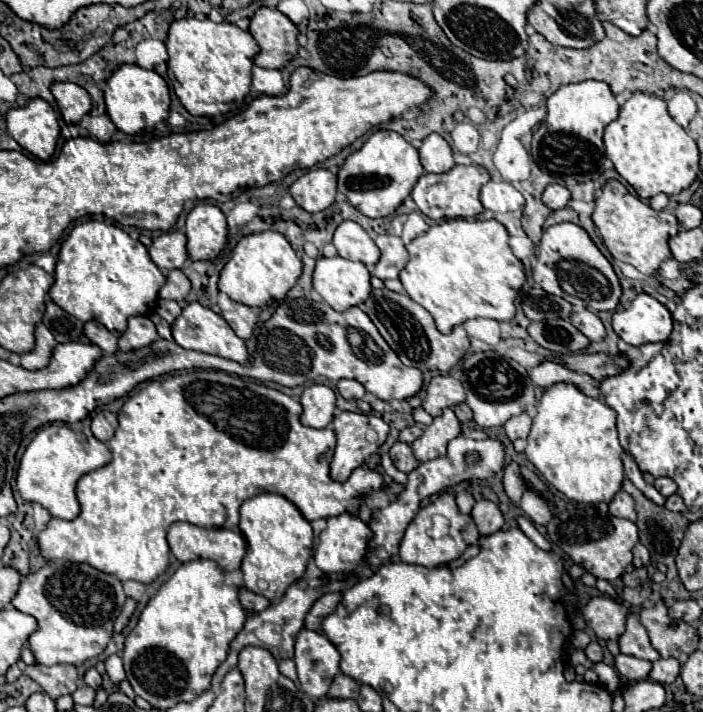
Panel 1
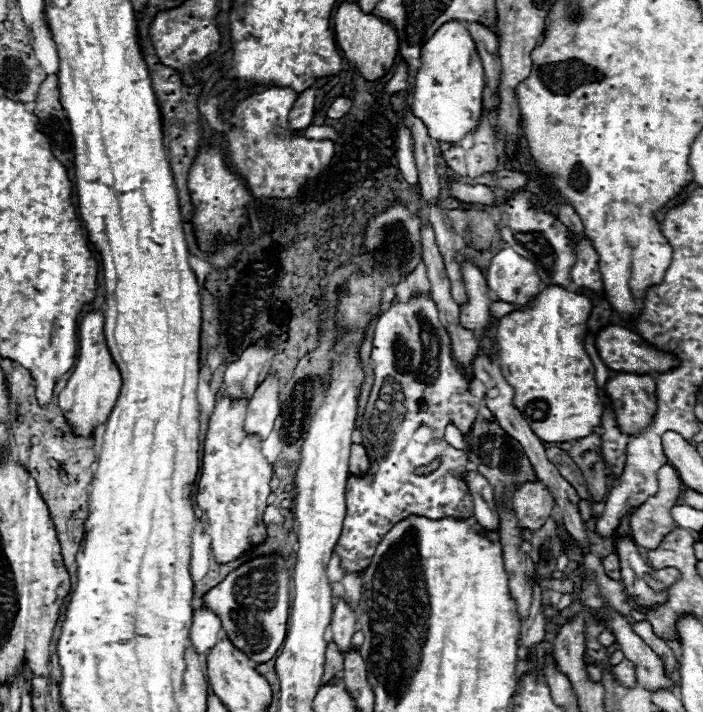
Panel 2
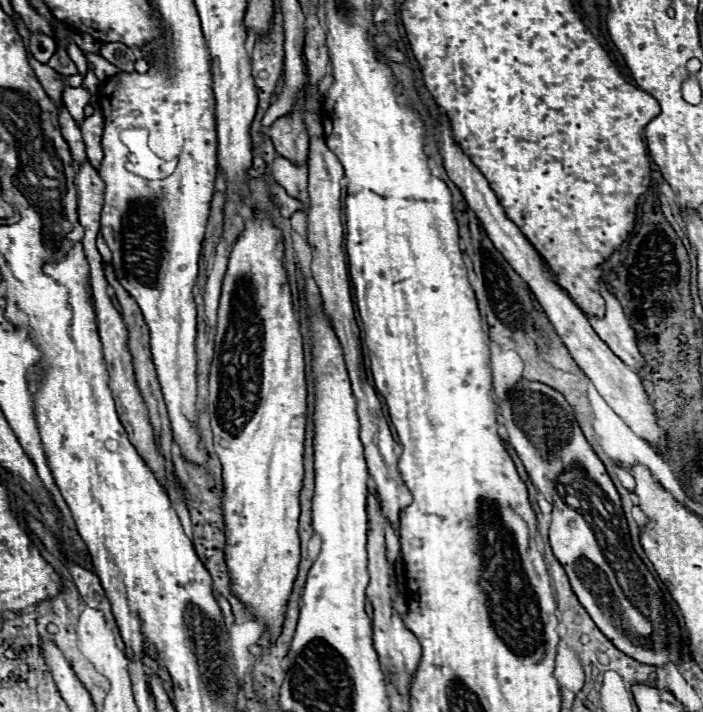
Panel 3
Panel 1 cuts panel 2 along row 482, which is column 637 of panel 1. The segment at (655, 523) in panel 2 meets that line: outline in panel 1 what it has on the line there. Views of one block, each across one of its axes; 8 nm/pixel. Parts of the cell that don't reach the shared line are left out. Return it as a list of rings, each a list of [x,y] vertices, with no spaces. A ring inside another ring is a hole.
[[[618,654],[614,658],[614,664],[616,664],[618,674],[628,682],[646,680],[650,670],[652,670],[652,662],[640,660],[640,658],[634,658],[634,656],[626,656],[626,654]]]

